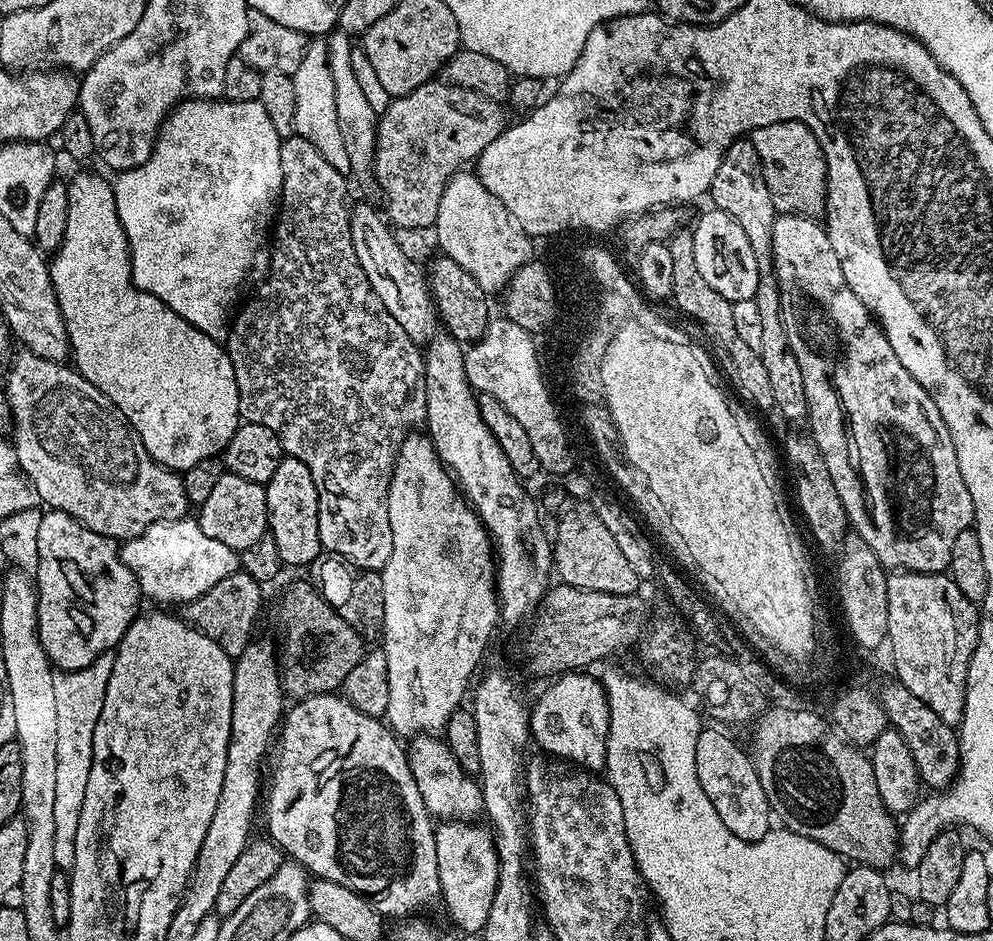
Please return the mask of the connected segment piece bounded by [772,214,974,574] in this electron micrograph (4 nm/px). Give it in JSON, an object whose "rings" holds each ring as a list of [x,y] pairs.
{"rings":[[[795,214],[777,215],[772,227],[772,267],[776,269],[776,285],[780,291],[780,321],[786,330],[786,338],[794,358],[798,360],[798,370],[802,370],[802,386],[806,386],[806,402],[808,414],[806,424],[809,424],[812,441],[818,446],[826,466],[830,470],[830,478],[834,482],[834,490],[838,490],[838,498],[844,511],[848,514],[849,525],[855,535],[860,536],[878,554],[880,563],[888,570],[903,570],[906,572],[943,573],[950,562],[950,550],[954,550],[954,542],[962,530],[973,527],[974,502],[970,498],[970,490],[966,490],[966,482],[962,482],[962,470],[958,470],[958,454],[954,450],[954,438],[950,438],[950,430],[938,410],[934,406],[934,398],[920,385],[898,362],[898,354],[894,354],[894,346],[885,338],[884,331],[876,323],[868,307],[861,302],[858,294],[850,290],[846,282],[846,274],[842,274],[842,262],[838,254],[834,254],[834,246],[830,246],[827,227],[817,222],[811,216]]]}

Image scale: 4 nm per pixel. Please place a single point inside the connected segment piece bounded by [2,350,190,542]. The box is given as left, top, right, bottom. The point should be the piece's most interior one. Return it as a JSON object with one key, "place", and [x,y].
{"place":[87,462]}

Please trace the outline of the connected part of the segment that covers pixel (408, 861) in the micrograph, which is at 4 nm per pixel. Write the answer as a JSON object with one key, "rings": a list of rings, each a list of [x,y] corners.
{"rings":[[[340,694],[323,696],[306,696],[295,701],[296,704],[287,709],[278,732],[280,749],[276,752],[276,769],[272,772],[272,785],[268,788],[268,801],[263,801],[262,814],[268,819],[267,835],[295,863],[304,865],[313,877],[330,882],[338,882],[360,896],[365,896],[381,916],[391,918],[410,918],[420,914],[423,908],[432,908],[441,903],[440,883],[438,882],[438,846],[436,845],[436,824],[432,815],[426,810],[426,802],[422,802],[422,794],[418,794],[418,782],[414,782],[414,774],[408,765],[408,754],[405,745],[383,719],[362,714],[354,705]]]}

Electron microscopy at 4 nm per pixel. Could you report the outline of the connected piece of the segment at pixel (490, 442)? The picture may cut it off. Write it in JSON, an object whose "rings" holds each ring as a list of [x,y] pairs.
{"rings":[[[440,330],[432,337],[432,341],[426,345],[426,349],[423,352],[425,352],[424,356],[422,354],[422,364],[424,360],[424,420],[428,423],[426,435],[428,439],[432,441],[432,445],[438,454],[438,458],[442,463],[444,463],[444,467],[448,469],[453,481],[458,485],[459,491],[462,493],[464,499],[467,500],[469,505],[474,509],[480,523],[484,525],[489,537],[494,541],[494,555],[498,565],[496,570],[496,595],[500,601],[500,620],[503,621],[503,623],[522,623],[521,625],[523,625],[525,621],[535,613],[536,607],[540,604],[540,601],[544,599],[544,594],[550,587],[548,572],[550,576],[550,573],[554,568],[552,544],[550,543],[549,537],[548,540],[544,537],[544,528],[540,525],[541,509],[538,507],[538,500],[535,500],[535,498],[532,497],[522,485],[520,485],[523,484],[521,477],[517,476],[515,470],[510,466],[510,458],[506,458],[506,454],[502,454],[502,446],[498,446],[498,442],[494,438],[494,434],[490,434],[490,430],[486,426],[486,422],[482,422],[482,414],[476,405],[477,393],[472,389],[470,382],[466,378],[466,366],[464,365],[465,349],[462,347],[461,341],[455,340],[454,337],[449,336],[447,332]]]}

